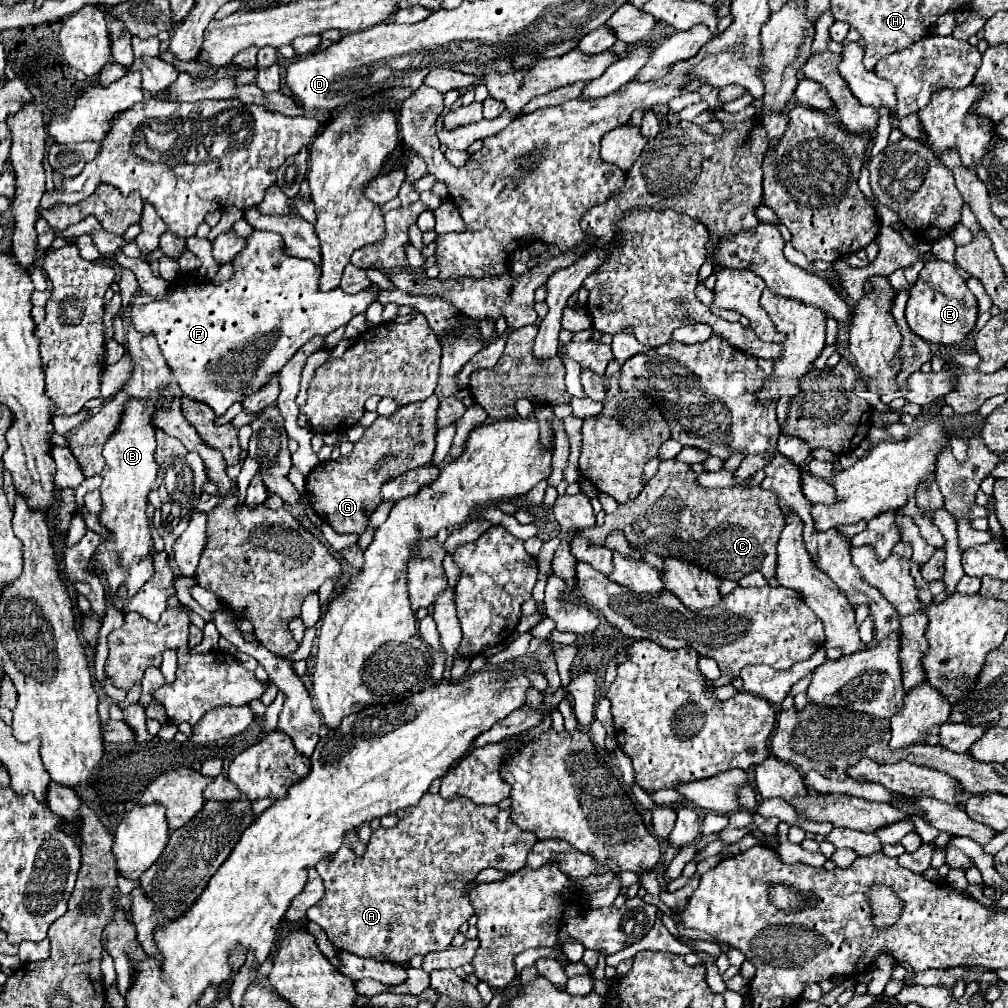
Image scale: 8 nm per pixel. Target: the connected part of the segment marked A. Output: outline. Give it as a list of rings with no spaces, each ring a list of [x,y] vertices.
[[[426,792],[418,806],[398,810],[398,826],[372,832],[362,858],[356,856],[352,849],[357,842],[357,829],[349,830],[340,850],[332,858],[322,858],[316,864],[326,892],[322,900],[308,910],[308,920],[322,926],[328,940],[338,950],[348,950],[356,956],[376,958],[380,962],[404,964],[416,954],[424,956],[434,950],[446,950],[458,934],[458,928],[474,914],[468,898],[464,896],[464,886],[474,880],[480,870],[490,866],[518,872],[524,866],[526,854],[534,846],[536,836],[522,832],[510,820],[508,810],[474,804],[462,796],[444,800],[440,794]]]

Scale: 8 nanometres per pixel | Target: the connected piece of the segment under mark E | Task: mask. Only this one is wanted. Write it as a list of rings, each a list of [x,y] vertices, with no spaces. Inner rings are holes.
[[[928,256],[918,282],[910,288],[910,300],[906,306],[906,322],[922,340],[936,342],[936,344],[960,344],[966,334],[974,328],[976,316],[978,316],[978,304],[974,294],[966,288],[966,282],[960,284],[962,288],[952,288],[954,280],[960,280],[960,276],[954,272],[954,268],[948,262],[938,260],[936,256]],[[940,272],[944,272],[944,284],[940,284]]]

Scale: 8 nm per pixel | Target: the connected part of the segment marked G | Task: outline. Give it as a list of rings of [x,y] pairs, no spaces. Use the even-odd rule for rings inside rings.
[[[430,396],[424,402],[408,404],[396,410],[390,418],[376,418],[364,436],[354,444],[354,450],[346,458],[320,462],[306,478],[306,494],[316,514],[328,522],[336,532],[362,534],[366,530],[368,516],[382,502],[380,488],[390,476],[398,476],[410,468],[424,466],[432,460],[436,448],[436,410],[438,398]],[[388,458],[384,466],[376,468],[376,462]]]

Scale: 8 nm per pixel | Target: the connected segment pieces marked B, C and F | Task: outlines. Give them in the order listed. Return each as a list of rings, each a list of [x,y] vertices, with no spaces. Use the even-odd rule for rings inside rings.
[[[128,398],[124,404],[122,418],[118,422],[118,428],[114,434],[104,444],[104,460],[106,466],[102,470],[102,504],[104,510],[100,514],[100,522],[112,530],[112,538],[108,542],[100,542],[96,548],[96,572],[106,572],[108,574],[108,584],[110,590],[116,592],[120,584],[128,586],[128,594],[132,596],[138,592],[138,588],[150,580],[154,574],[152,568],[152,536],[150,536],[150,526],[146,518],[146,508],[148,508],[148,492],[156,488],[156,474],[158,474],[158,464],[154,458],[156,452],[156,438],[154,438],[154,400],[138,400],[138,398]]]
[[[662,460],[656,476],[646,482],[644,490],[634,500],[620,504],[616,512],[606,514],[606,522],[602,526],[594,526],[584,532],[576,532],[576,536],[582,536],[594,544],[604,544],[606,536],[612,530],[622,530],[626,540],[632,546],[640,546],[656,556],[686,560],[690,564],[696,564],[698,568],[712,572],[714,576],[722,580],[724,578],[740,580],[742,576],[750,572],[760,572],[764,574],[764,578],[774,576],[776,546],[778,546],[782,528],[784,528],[784,516],[772,492],[766,492],[760,486],[756,488],[738,488],[738,486],[700,488],[696,484],[696,474],[690,470],[688,464],[682,464],[676,460]]]
[[[254,232],[246,238],[244,250],[234,258],[234,276],[214,286],[198,278],[178,280],[168,288],[166,298],[152,300],[146,294],[138,294],[132,302],[130,316],[134,328],[142,334],[154,334],[166,364],[172,368],[174,378],[182,394],[192,400],[206,402],[216,416],[222,416],[234,402],[242,402],[250,392],[262,388],[262,384],[292,358],[292,354],[314,336],[326,336],[328,332],[346,326],[356,314],[364,314],[376,300],[378,286],[370,284],[358,294],[346,294],[340,288],[330,292],[318,290],[320,266],[312,260],[294,258],[286,254],[282,236],[276,232]]]

